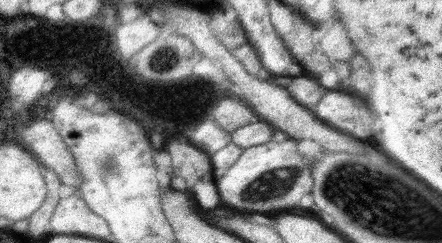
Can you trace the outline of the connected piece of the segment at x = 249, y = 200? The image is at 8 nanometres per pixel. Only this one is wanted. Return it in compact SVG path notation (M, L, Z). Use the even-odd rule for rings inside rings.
M296 140L286 142L266 142L262 146L252 146L242 150L240 158L220 176L214 184L218 188L220 200L226 206L246 212L278 212L286 208L294 208L304 194L310 194L314 188L314 180L310 176L312 160L304 158L296 152Z

